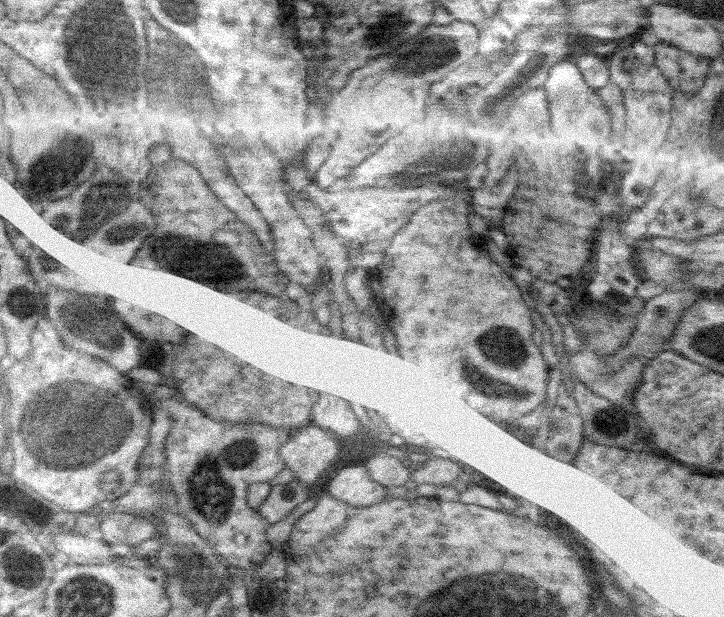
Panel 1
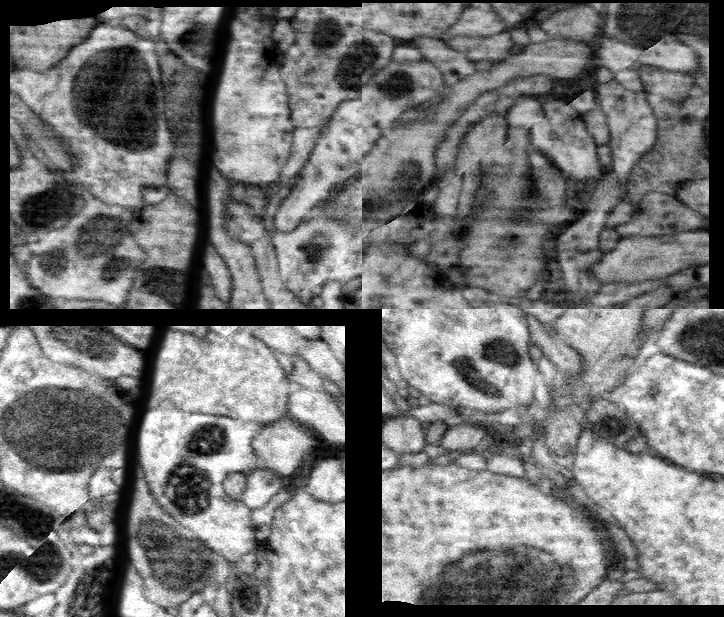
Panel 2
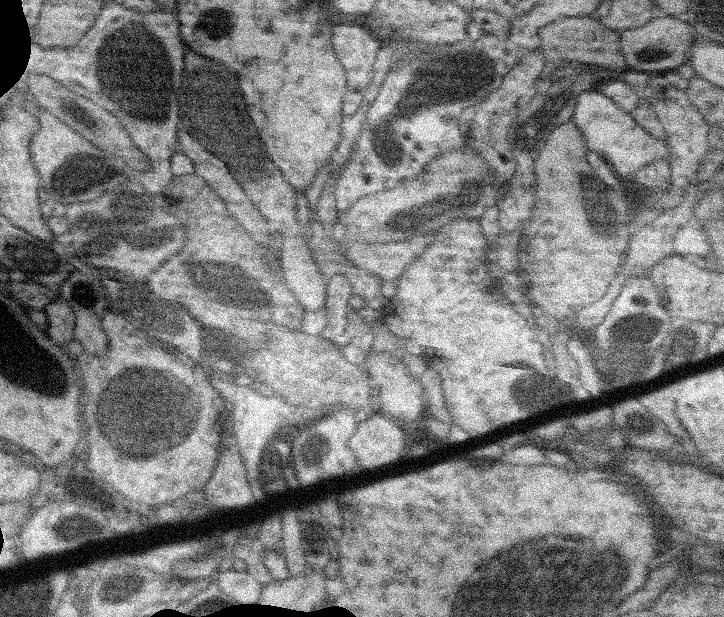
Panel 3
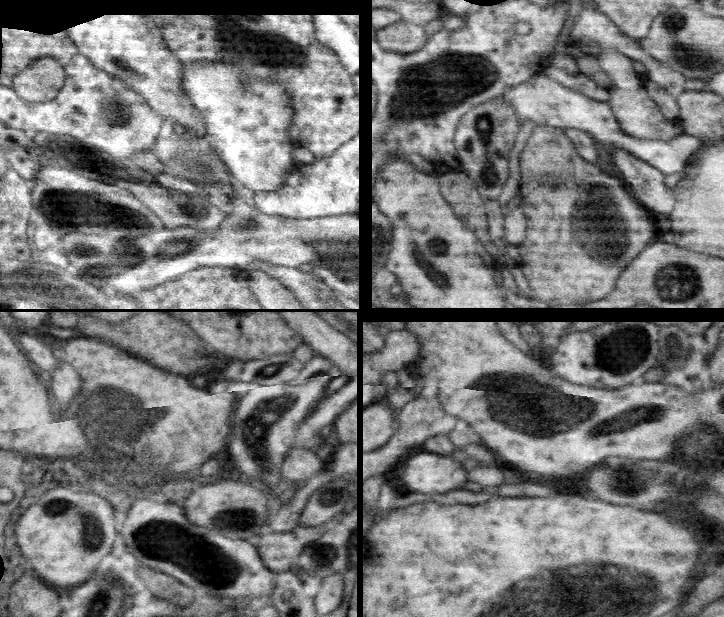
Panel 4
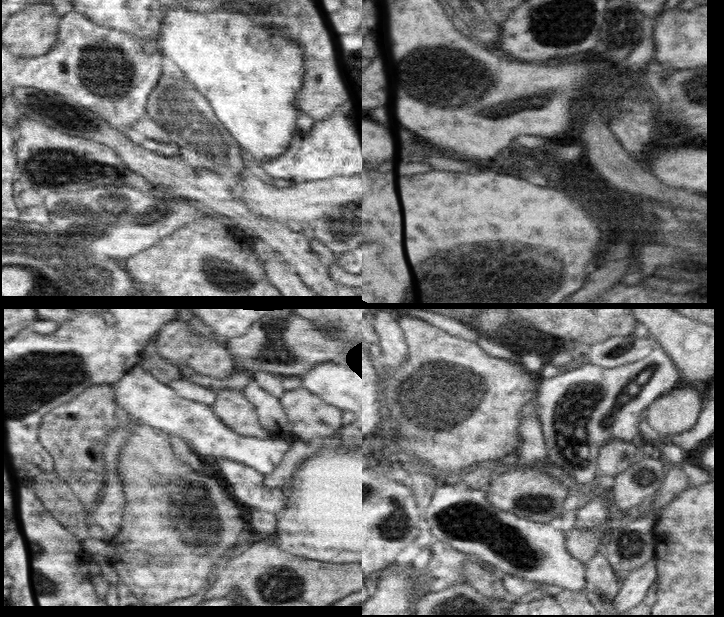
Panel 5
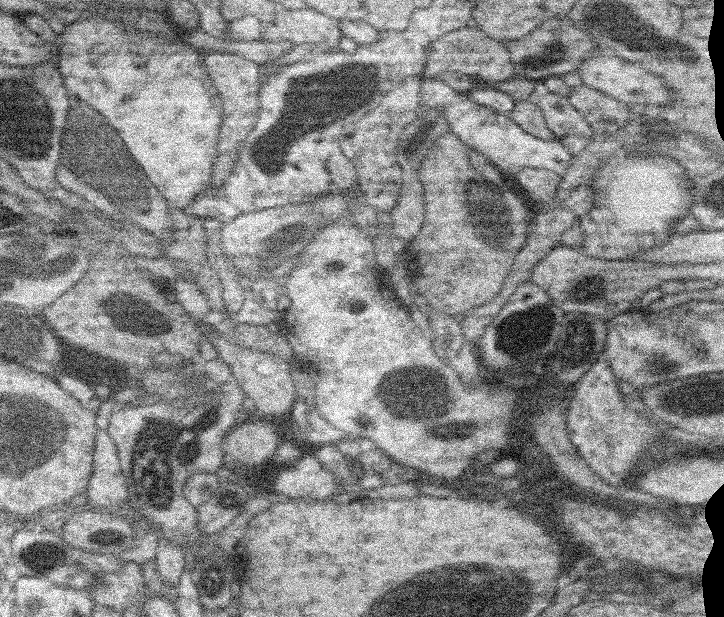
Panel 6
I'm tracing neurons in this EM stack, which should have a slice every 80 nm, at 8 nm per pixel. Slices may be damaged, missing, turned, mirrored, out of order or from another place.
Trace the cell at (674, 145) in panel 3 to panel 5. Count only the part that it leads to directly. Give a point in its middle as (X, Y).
(270, 416)

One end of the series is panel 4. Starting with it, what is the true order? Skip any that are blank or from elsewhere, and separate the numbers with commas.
4, 5, 6, 3, 1, 2

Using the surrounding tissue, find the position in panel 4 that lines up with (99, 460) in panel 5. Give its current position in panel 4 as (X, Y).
(507, 162)

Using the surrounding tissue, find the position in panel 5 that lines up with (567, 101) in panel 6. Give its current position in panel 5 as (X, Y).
(279, 399)

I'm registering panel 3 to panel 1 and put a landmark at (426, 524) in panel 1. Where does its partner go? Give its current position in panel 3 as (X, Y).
(477, 489)

